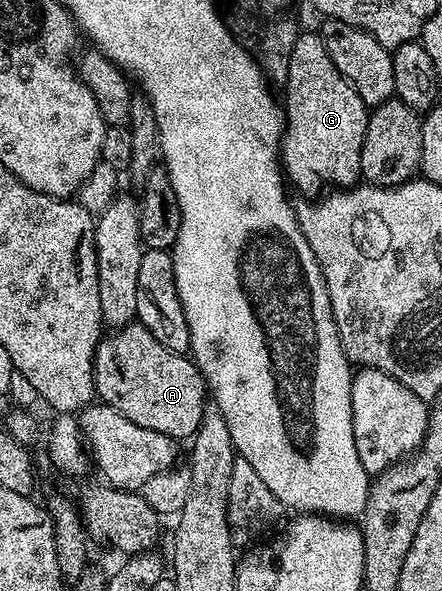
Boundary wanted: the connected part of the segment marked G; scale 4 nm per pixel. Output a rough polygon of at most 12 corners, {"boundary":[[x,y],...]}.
{"boundary":[[319,33],[294,40],[281,161],[308,200],[361,181],[370,110]]}

